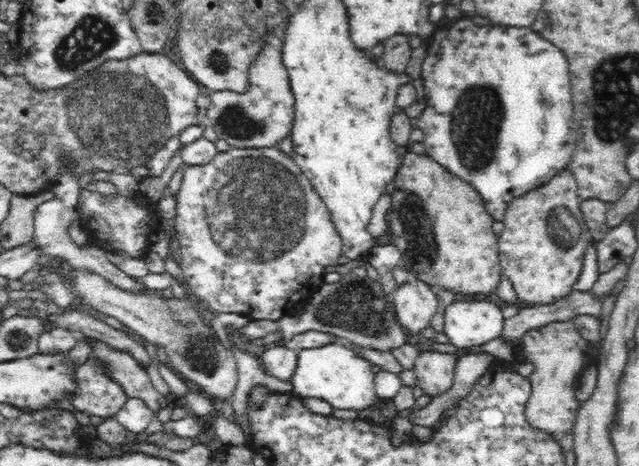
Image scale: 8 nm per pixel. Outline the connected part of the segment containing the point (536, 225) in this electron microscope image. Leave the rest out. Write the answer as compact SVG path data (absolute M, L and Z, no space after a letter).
M568 168L552 177L540 188L534 188L522 196L516 196L504 214L504 230L497 238L501 273L512 282L517 297L526 304L552 304L568 294L572 294L573 287L580 277L584 254L589 244L595 244L592 235L586 229L584 215L581 214L578 196L578 185L574 175Z

